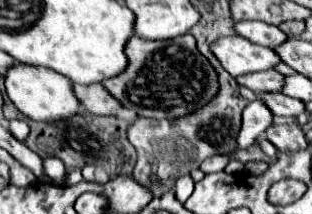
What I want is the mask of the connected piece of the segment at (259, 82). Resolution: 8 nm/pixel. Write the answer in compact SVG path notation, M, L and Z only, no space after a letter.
M275 69L261 71L261 73L249 73L237 77L237 81L245 87L249 87L255 93L267 93L267 91L279 91L283 87L283 75Z

